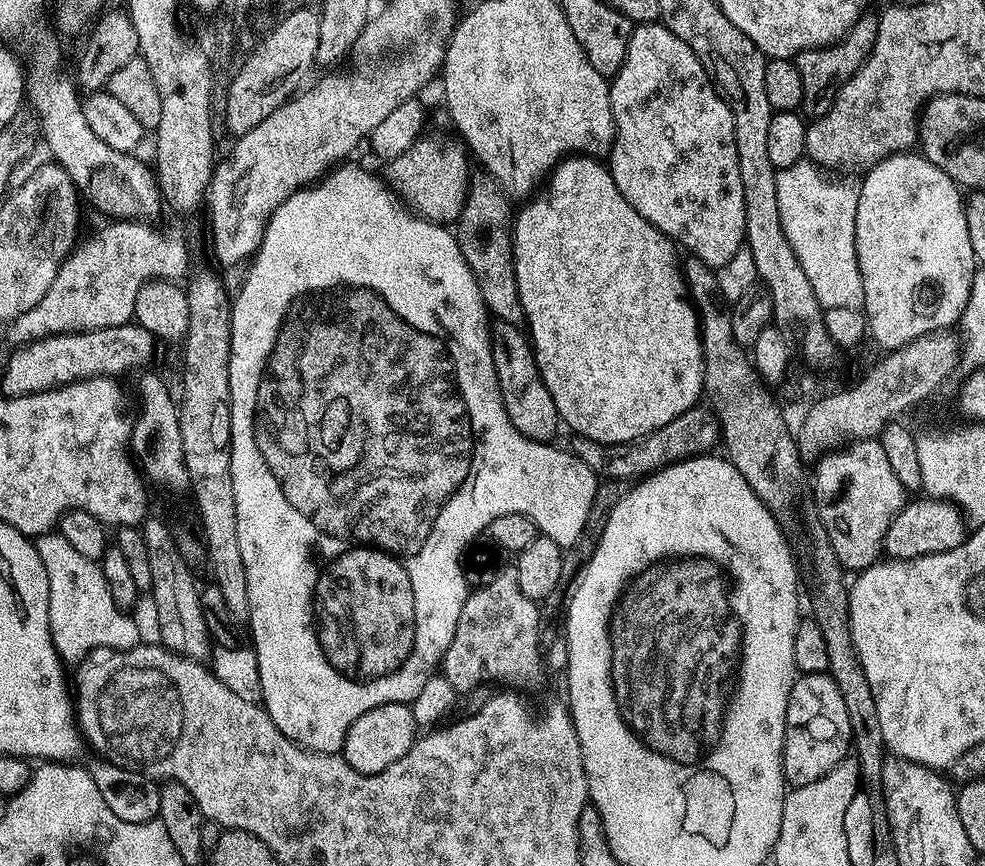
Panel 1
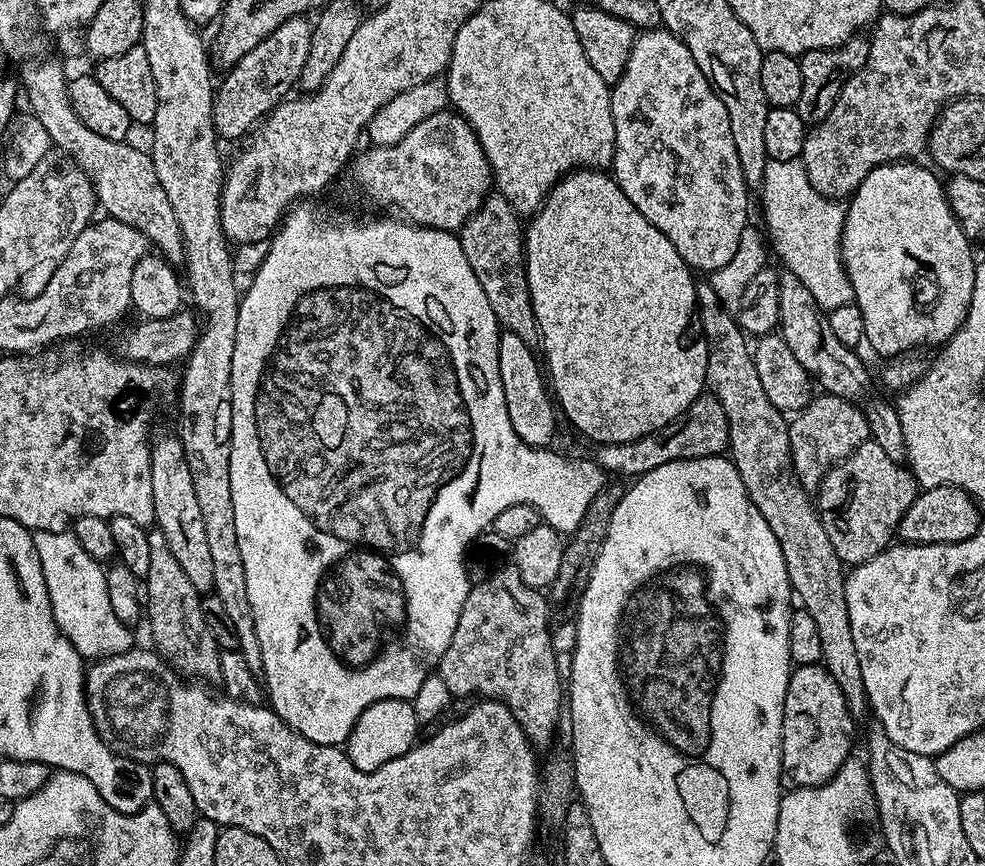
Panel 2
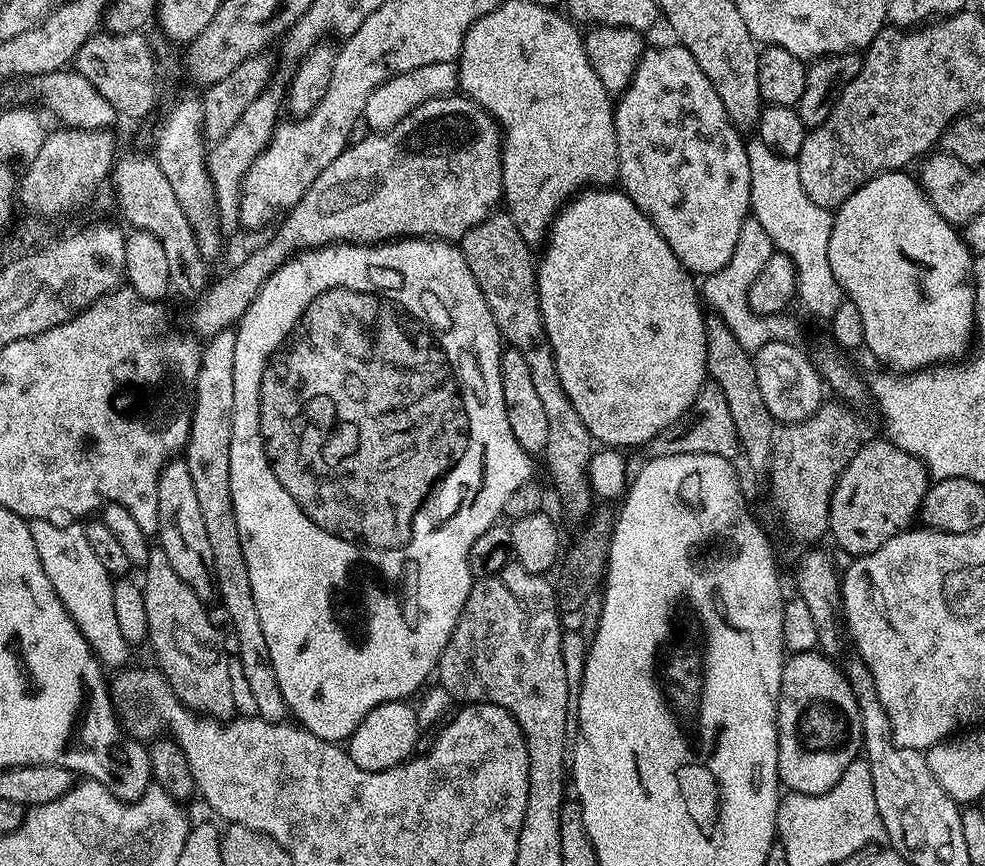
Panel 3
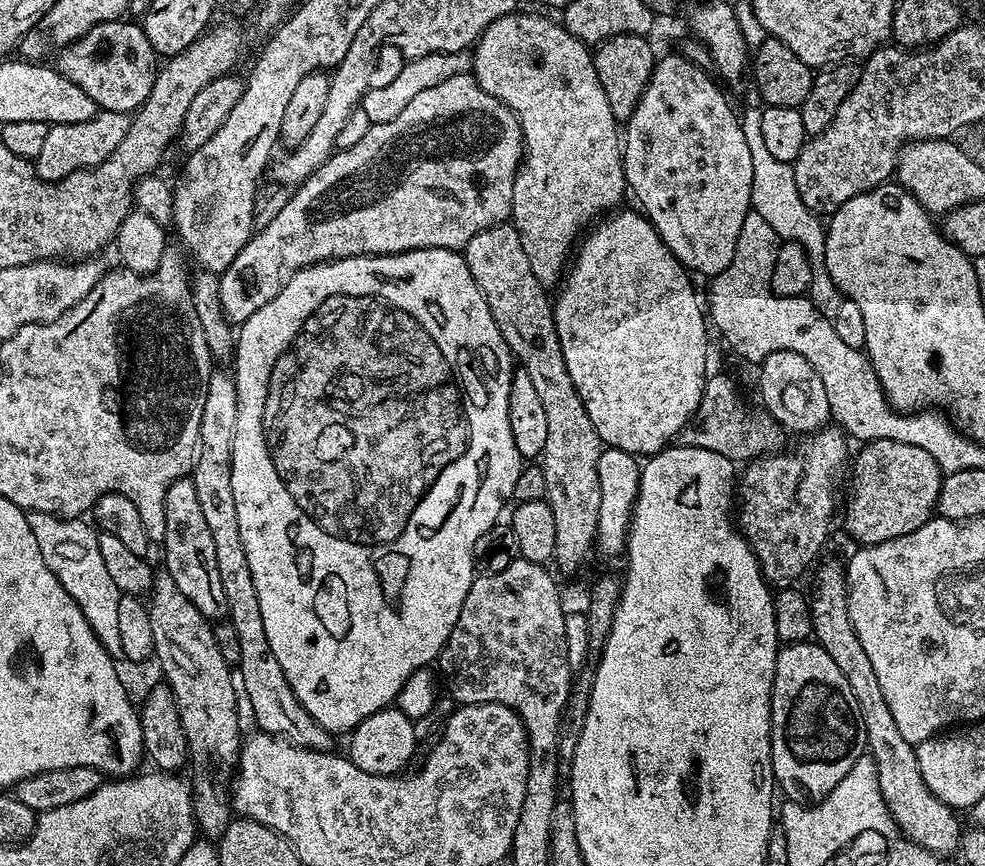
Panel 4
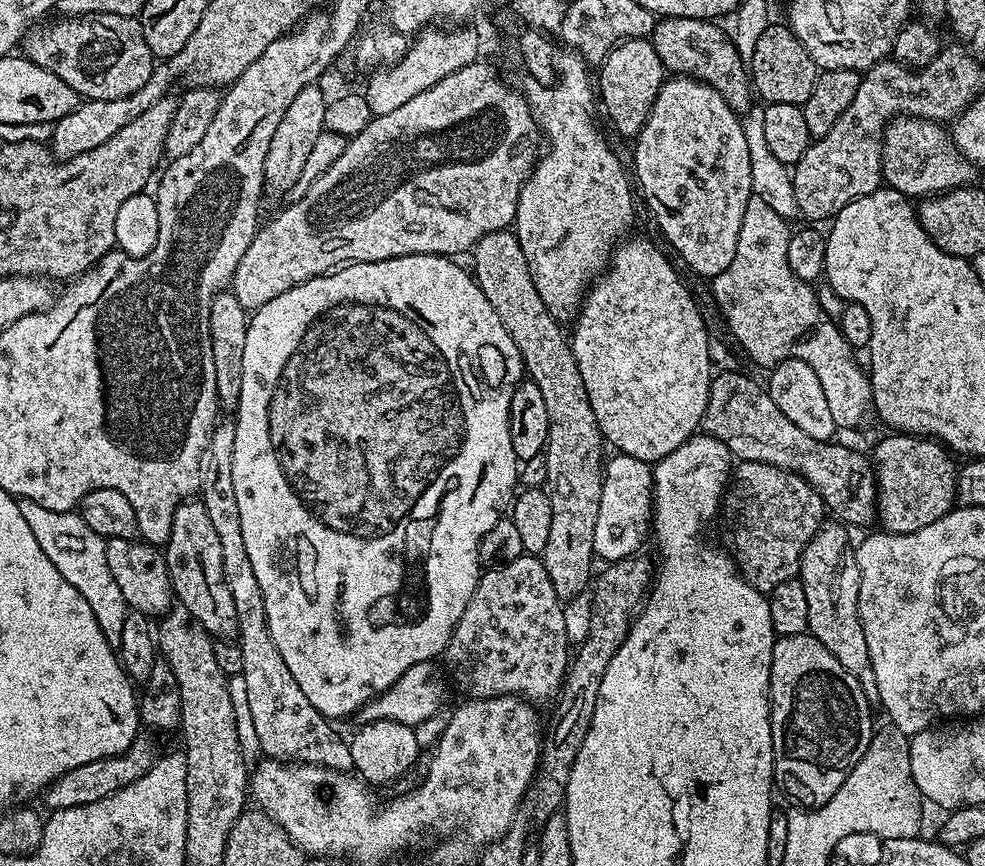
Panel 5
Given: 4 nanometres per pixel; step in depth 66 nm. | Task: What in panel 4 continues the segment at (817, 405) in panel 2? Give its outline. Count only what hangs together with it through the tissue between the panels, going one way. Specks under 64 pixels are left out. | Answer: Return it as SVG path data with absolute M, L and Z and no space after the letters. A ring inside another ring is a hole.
M825 426L811 435L805 435L800 442L793 452L781 450L751 461L745 467L748 469L745 472L743 469L738 476L738 527L754 550L760 573L769 585L777 589L795 585L796 579L808 567L813 567L812 559L823 550L828 531L832 528L832 511L836 508L832 483L836 480L836 471L843 466L848 456L850 445L849 437L840 426Z

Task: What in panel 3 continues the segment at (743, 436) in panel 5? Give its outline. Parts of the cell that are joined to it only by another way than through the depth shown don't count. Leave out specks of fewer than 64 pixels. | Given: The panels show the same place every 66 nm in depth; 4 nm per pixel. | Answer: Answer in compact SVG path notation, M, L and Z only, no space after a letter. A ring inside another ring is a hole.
M705 382L696 395L696 401L682 413L675 422L666 426L646 445L647 455L669 456L670 454L718 454L722 458L732 460L741 451L740 439L734 428L734 418L730 418L730 406L726 406L726 394L720 387Z

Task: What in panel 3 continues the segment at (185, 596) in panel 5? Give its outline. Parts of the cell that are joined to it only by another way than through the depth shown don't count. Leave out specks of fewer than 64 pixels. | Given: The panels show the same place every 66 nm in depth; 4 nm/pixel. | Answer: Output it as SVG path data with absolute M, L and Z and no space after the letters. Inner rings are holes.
M177 458L170 461L160 472L158 478L158 546L166 552L174 571L179 578L194 590L194 594L205 602L215 601L218 593L216 590L216 575L212 573L214 554L210 547L210 537L206 534L206 522L202 519L202 509L198 506L198 497L194 490L194 481L190 478L190 466L187 459Z

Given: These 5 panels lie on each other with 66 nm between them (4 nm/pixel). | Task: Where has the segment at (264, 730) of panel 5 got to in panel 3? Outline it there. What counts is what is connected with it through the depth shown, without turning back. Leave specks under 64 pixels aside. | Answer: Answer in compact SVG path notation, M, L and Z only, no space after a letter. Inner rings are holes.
M232 330L219 332L203 345L200 353L200 369L196 383L196 401L192 404L192 425L188 435L186 459L190 466L190 478L202 509L202 519L206 522L206 534L210 537L210 547L214 554L212 573L216 575L216 590L219 603L231 620L231 631L236 632L241 647L238 659L246 673L254 702L258 705L256 715L261 720L280 722L289 715L282 694L274 678L274 666L270 662L270 650L266 650L266 634L262 634L262 621L258 619L258 606L254 606L254 590L250 590L250 570L246 570L246 558L242 554L242 542L238 534L238 522L234 518L234 502L230 494L230 438L232 437L232 415L234 414L234 346L236 333Z

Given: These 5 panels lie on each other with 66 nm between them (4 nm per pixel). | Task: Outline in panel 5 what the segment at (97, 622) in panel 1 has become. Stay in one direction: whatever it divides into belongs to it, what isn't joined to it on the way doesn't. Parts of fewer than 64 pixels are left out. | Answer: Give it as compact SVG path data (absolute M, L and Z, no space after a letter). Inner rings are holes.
M20 500L19 505L22 518L26 518L30 530L34 530L34 538L38 538L38 546L42 546L46 558L50 558L50 562L58 566L58 574L62 574L62 578L66 578L66 582L70 582L70 586L74 586L74 590L78 590L78 594L86 598L90 610L94 610L94 618L98 618L98 626L102 626L102 634L106 634L111 644L118 646L122 642L122 626L126 623L126 614L130 609L126 598L122 598L122 589L118 587L118 582L114 582L114 574L110 574L110 565L106 562L105 537L94 534L94 530L90 530L90 526L84 524L83 516L75 511L46 510L46 506L38 506L38 502L29 500Z

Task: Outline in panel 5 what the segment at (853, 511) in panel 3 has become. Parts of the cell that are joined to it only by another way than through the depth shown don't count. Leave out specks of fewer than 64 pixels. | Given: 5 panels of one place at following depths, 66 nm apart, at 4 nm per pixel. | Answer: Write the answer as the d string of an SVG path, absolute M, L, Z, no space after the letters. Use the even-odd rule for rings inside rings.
M888 434L885 440L876 444L874 467L876 470L876 510L883 531L893 534L910 534L914 530L922 530L922 526L930 526L930 522L938 522L957 503L956 473L957 465L952 465L953 457L945 447L931 438L911 434Z

